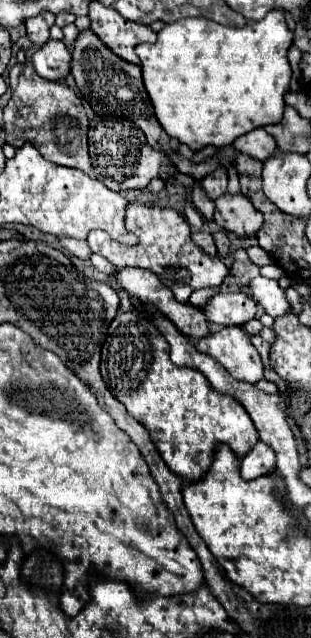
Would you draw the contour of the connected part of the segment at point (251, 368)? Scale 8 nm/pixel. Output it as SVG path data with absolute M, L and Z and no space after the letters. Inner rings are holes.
M223 327L217 333L209 333L195 343L195 349L209 353L239 381L257 383L263 379L259 353L251 343L251 335L241 327Z

